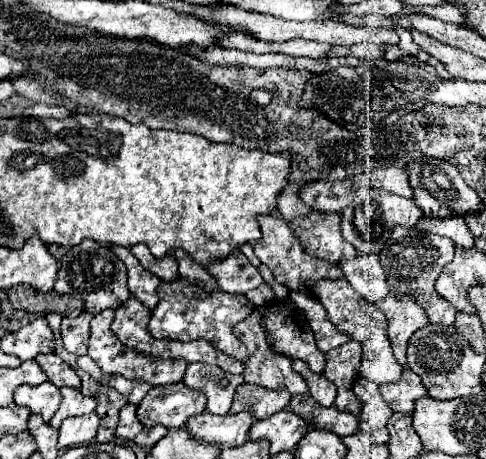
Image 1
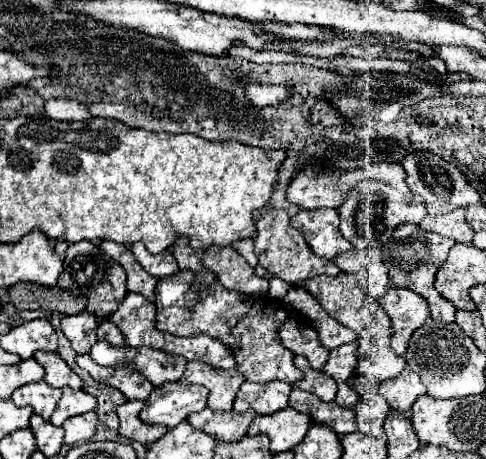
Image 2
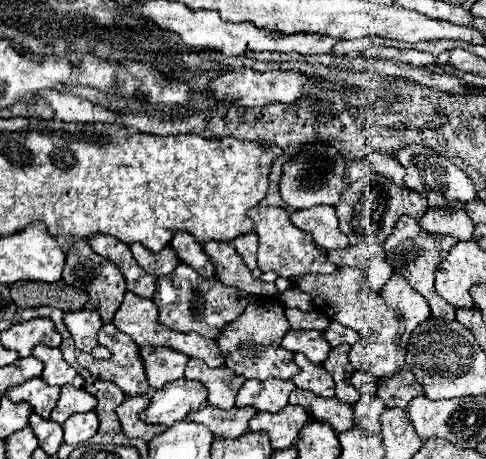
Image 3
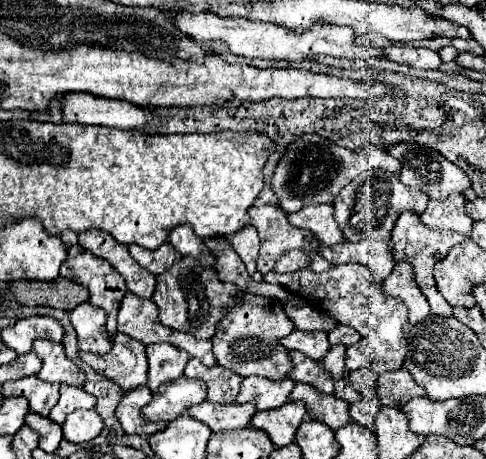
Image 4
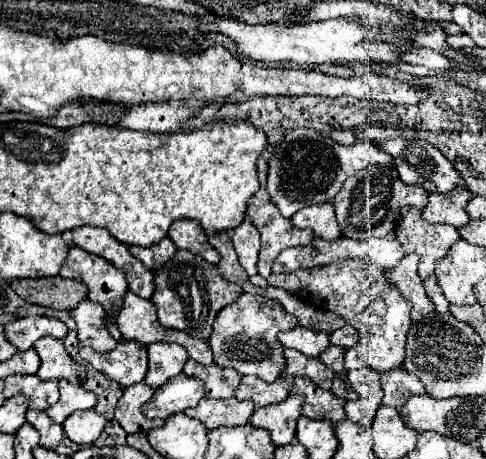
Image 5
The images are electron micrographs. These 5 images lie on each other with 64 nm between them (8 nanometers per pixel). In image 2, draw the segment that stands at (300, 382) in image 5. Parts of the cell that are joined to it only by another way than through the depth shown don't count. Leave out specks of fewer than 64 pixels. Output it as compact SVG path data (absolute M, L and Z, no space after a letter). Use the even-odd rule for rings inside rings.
M292 388L290 406L298 412L304 412L312 418L316 424L330 426L336 434L350 434L356 430L356 414L352 408L338 406L336 402L324 404L318 396L312 396L310 392Z

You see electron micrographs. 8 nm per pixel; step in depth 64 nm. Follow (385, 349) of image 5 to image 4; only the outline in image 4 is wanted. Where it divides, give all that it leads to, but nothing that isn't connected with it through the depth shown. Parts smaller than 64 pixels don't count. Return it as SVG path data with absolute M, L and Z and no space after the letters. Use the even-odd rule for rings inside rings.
M336 264L328 272L314 272L310 268L292 274L268 272L264 276L268 284L280 284L294 296L304 298L312 308L328 312L340 324L348 324L360 332L360 340L346 350L346 368L359 370L372 368L376 374L398 370L406 354L406 330L408 330L408 308L394 296L384 296L382 284L374 282L372 272L366 264Z

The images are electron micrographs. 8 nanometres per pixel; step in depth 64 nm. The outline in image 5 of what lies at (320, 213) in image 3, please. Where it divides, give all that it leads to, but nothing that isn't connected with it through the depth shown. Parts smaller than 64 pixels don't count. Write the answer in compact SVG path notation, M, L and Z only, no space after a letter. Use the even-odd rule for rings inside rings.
M330 202L314 204L298 210L292 216L292 224L298 228L310 228L318 238L336 240L340 238L340 228L334 216L334 206Z

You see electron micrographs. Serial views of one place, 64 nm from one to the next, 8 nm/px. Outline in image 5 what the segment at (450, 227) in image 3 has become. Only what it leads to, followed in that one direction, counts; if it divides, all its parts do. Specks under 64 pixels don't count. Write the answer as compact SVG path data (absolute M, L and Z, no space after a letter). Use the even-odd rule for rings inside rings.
M464 186L446 194L440 194L440 192L430 194L428 206L422 210L422 216L428 222L442 222L454 228L466 226L470 222L470 216L464 212L468 200L470 200L470 192Z

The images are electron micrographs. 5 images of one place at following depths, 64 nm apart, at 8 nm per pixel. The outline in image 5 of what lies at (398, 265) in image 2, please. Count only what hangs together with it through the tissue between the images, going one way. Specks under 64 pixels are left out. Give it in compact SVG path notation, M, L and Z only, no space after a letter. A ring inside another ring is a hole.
M404 208L404 212L400 214L400 222L398 222L398 226L396 226L396 236L400 238L400 242L402 242L406 254L418 254L418 256L420 256L418 274L420 274L420 278L424 280L424 286L426 286L428 296L430 296L432 302L436 304L436 312L448 312L448 300L446 300L446 296L440 292L438 280L436 280L436 276L434 276L434 264L436 264L438 260L442 260L444 254L448 252L448 248L460 238L458 230L452 228L452 226L446 226L446 224L428 224L428 222L422 218L422 212L420 212L418 208Z

